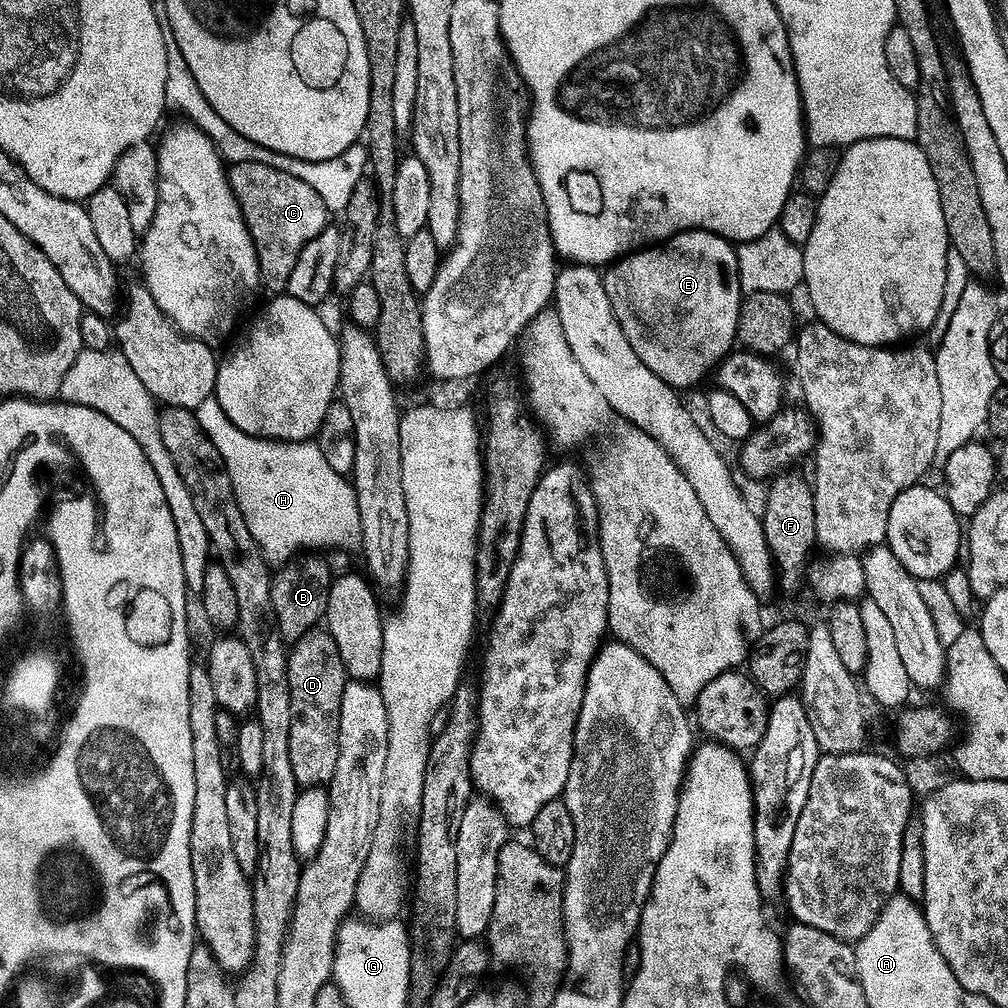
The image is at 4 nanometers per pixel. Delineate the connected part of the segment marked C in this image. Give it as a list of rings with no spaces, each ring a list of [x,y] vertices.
[[[249,160],[231,165],[228,182],[244,211],[244,221],[247,222],[252,241],[256,244],[263,287],[267,291],[269,288],[272,294],[283,293],[307,244],[314,242],[330,227],[330,213],[326,202],[322,202],[319,194],[310,190],[306,182],[282,170],[274,170],[274,166]]]

